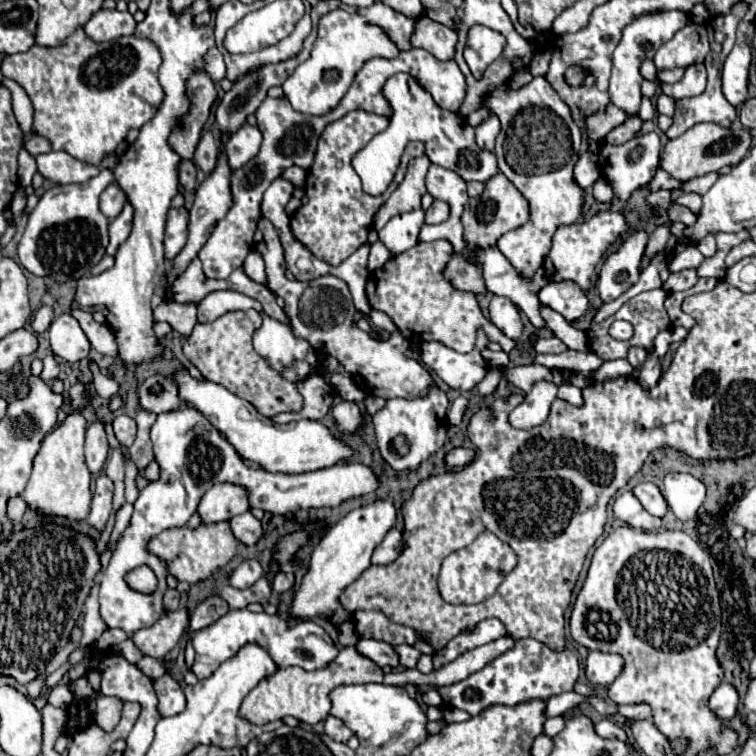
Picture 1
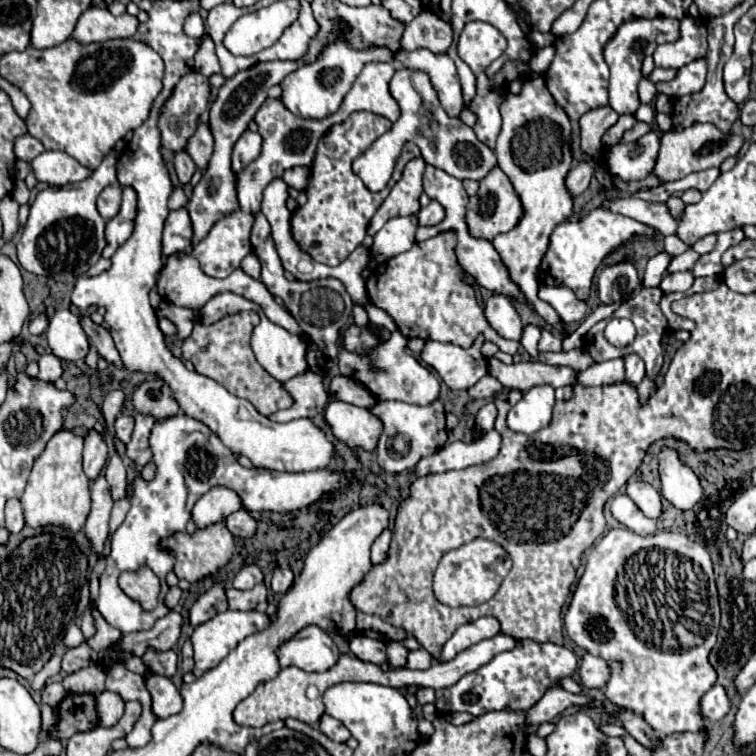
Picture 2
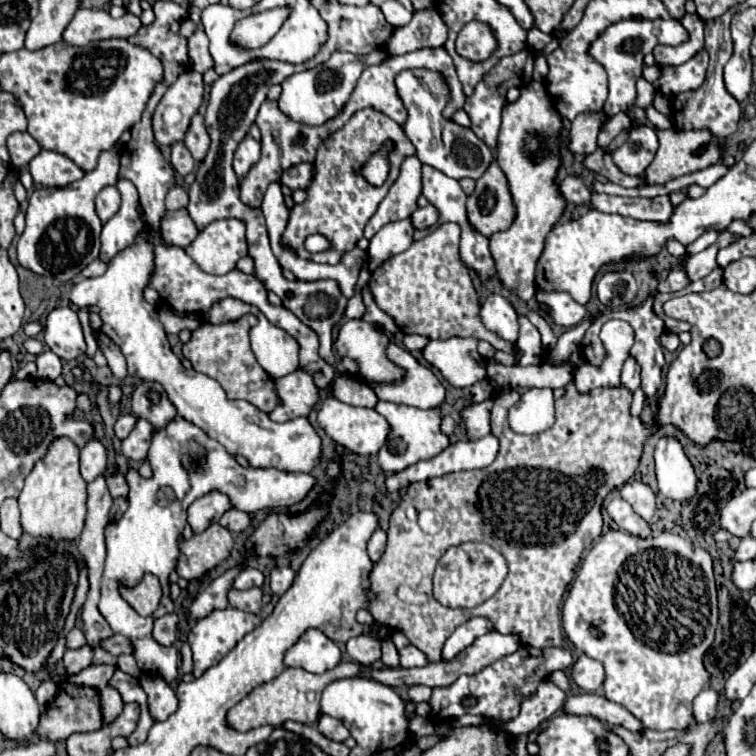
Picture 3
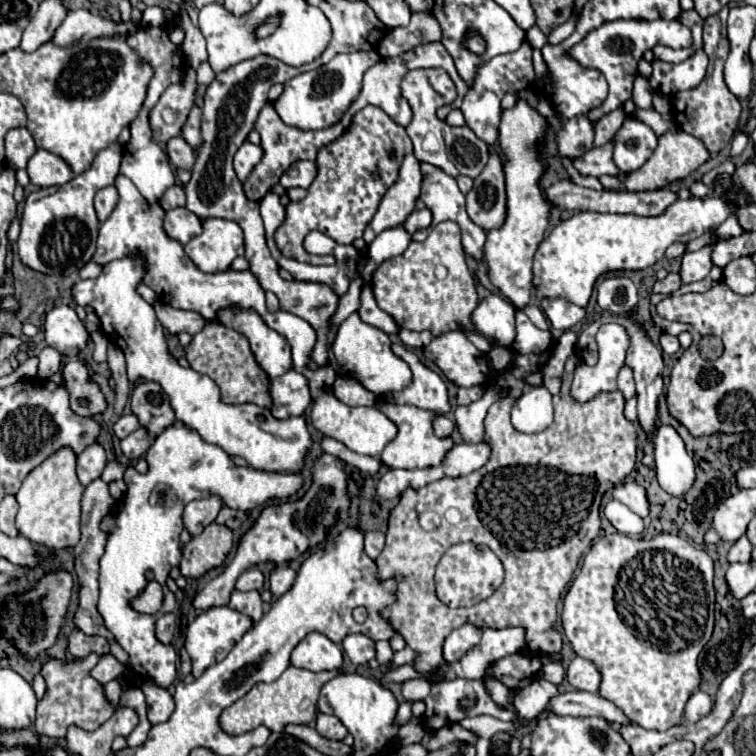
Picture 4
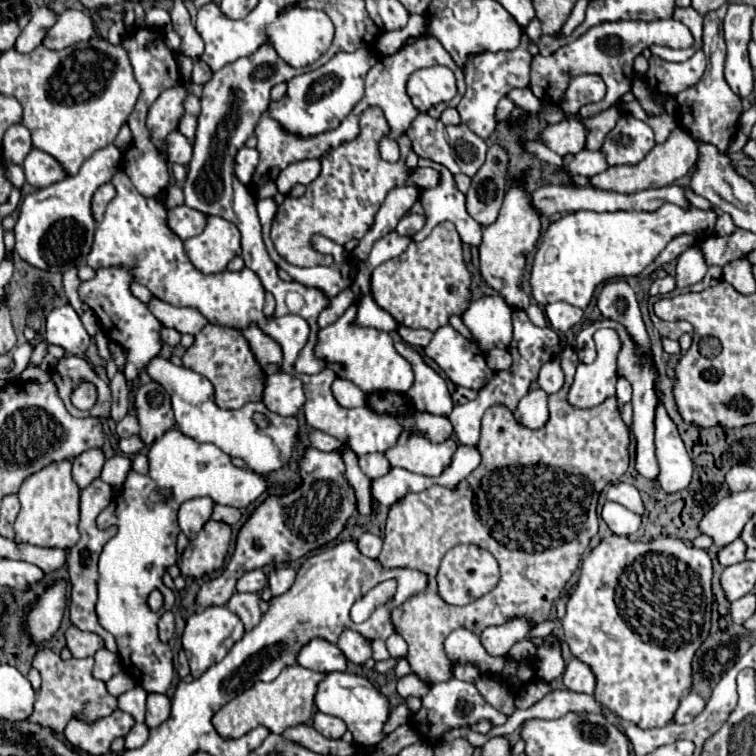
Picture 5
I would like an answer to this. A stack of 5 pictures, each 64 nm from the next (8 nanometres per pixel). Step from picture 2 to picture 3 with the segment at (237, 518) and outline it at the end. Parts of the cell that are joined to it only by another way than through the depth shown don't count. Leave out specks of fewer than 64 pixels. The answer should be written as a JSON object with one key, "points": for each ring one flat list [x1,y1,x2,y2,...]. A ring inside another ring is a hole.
{"points":[[232,508,232,510,228,510,222,518,220,518,220,524,224,526,224,528,228,528,230,532,244,532,246,528,250,528,250,516,246,514,246,512,240,512,240,510,236,510,236,508]]}

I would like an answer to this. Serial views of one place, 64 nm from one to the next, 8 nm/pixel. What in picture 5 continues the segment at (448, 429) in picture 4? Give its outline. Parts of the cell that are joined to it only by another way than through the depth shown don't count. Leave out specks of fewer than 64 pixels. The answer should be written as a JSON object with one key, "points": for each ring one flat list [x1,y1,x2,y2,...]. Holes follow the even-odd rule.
{"points":[[420,412,414,420,416,430,424,432,432,442,444,442,452,436,452,424,446,416,436,416,428,412]]}

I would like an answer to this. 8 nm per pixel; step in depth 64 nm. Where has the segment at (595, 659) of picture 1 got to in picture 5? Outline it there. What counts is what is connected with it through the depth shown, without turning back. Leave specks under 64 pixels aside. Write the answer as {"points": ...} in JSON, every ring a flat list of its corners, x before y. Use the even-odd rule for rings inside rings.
{"points":[[576,658,570,660,570,664,566,666,562,682,568,690,584,692,584,694,594,694,594,688,596,688,596,676,592,676,592,670,588,668,588,664]]}

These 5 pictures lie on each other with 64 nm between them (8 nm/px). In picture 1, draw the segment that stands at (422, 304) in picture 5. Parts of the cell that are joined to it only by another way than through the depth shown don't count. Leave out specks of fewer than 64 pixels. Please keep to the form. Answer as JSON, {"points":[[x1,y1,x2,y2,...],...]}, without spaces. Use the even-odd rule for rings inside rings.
{"points":[[436,240,436,242,418,242,414,248,392,256,380,270,372,272,366,284,368,302,374,310,380,310,392,318,398,326,402,336,410,342,428,342,436,340,446,344,456,352,470,352,474,348,476,330,484,328,490,342,498,342,504,352,510,352,516,342,508,340,498,328,484,318,482,310,478,308,476,296,468,292,460,292,444,282,442,270,450,260,452,250,450,242]]}

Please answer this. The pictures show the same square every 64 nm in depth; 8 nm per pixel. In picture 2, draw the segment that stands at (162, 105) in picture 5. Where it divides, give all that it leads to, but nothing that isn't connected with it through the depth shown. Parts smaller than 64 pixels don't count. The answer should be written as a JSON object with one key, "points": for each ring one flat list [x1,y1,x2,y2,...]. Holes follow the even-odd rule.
{"points":[[190,72,186,76,180,78,180,82,174,88,174,94,170,96,170,100,166,102,166,106,162,108,162,116,160,116,160,130,162,130,162,146,174,152,182,152,188,146,190,136,196,132,198,122,202,112,208,108,210,102,210,82,206,76,202,76,200,72]]}

